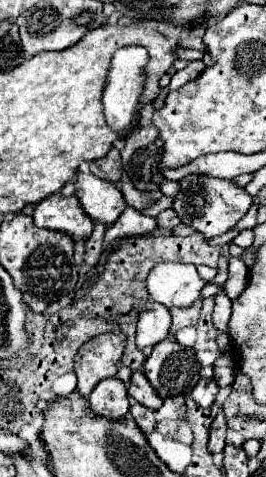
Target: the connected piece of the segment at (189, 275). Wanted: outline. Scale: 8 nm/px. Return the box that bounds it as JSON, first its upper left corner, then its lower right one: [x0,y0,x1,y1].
[147,263,205,307]

